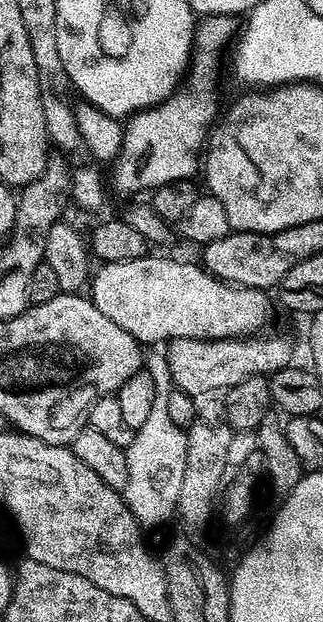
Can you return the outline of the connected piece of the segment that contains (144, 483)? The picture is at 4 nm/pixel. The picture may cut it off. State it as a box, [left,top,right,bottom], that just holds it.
[124,347,187,529]

